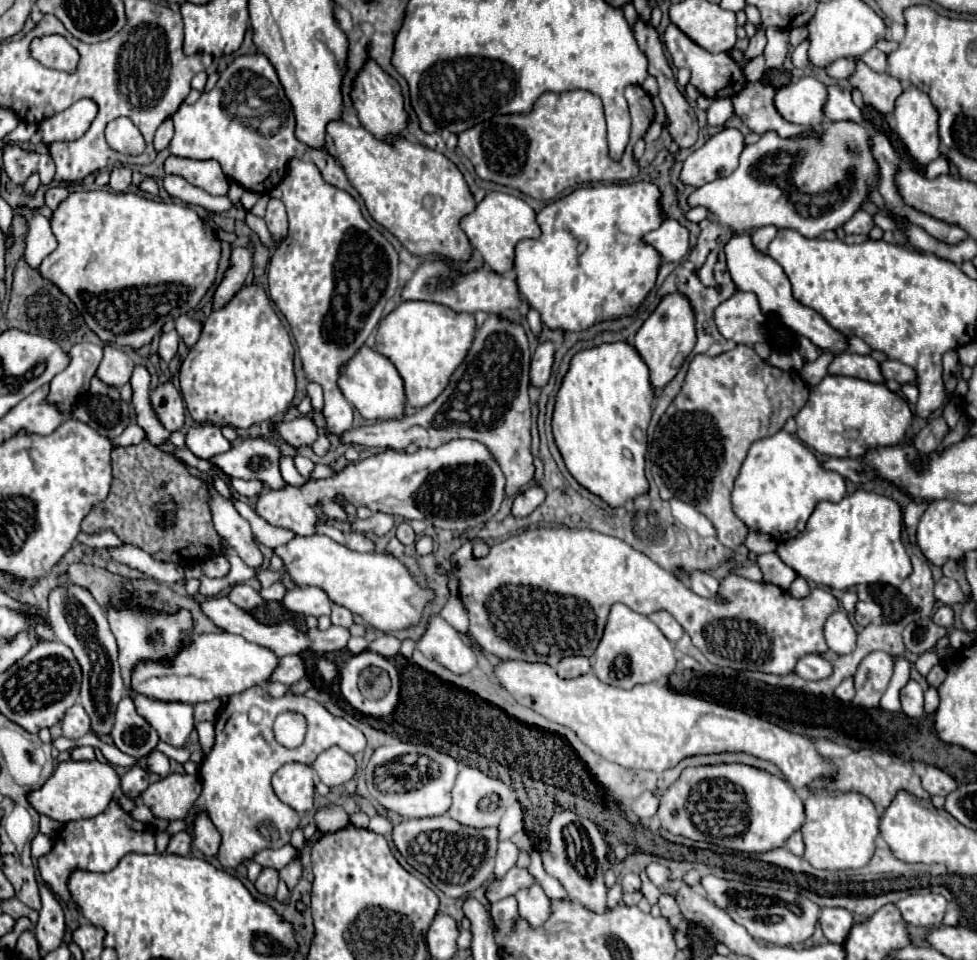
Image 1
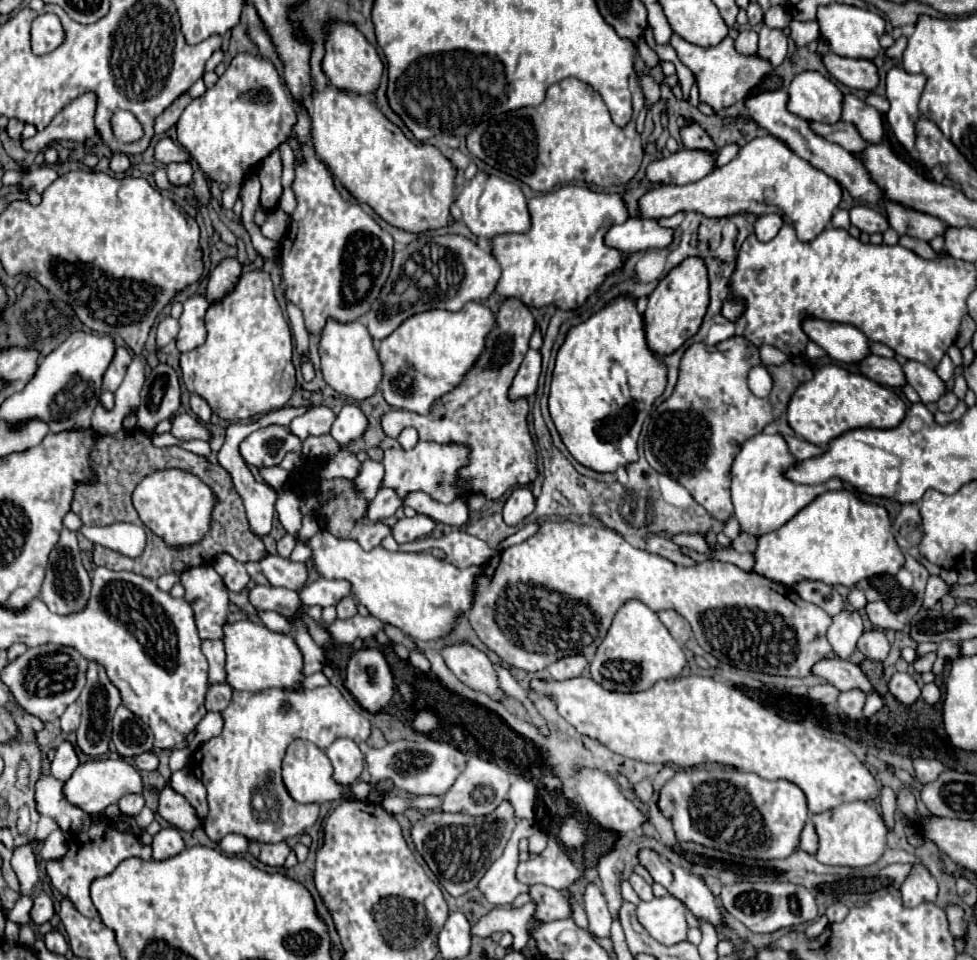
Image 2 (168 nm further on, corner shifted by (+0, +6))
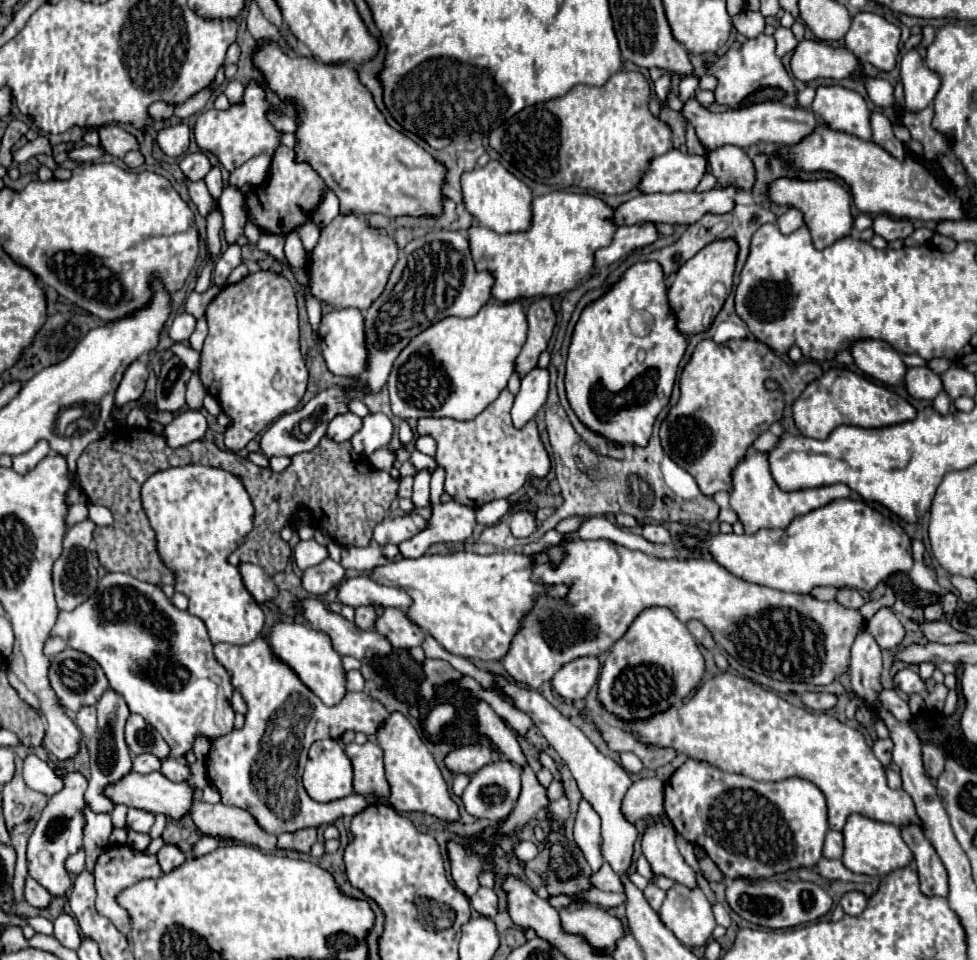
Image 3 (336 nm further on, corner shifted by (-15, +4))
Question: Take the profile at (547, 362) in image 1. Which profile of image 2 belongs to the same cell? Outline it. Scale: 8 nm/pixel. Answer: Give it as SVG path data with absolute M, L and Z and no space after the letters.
M529 349L511 387L509 387L509 399L515 401L515 399L521 399L521 397L531 397L537 389L537 381L539 381L539 375L541 375L541 353L539 351L533 351Z

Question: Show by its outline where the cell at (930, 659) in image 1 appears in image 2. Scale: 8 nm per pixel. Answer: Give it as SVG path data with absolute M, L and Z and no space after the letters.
M929 653L929 655L921 657L921 659L917 659L917 661L913 663L913 667L915 667L915 671L917 671L917 673L925 673L925 671L931 671L931 667L933 667L935 659L937 659L937 655L935 655L935 653Z

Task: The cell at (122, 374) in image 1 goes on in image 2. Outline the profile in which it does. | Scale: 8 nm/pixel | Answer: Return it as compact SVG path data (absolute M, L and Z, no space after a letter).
M117 347L115 351L115 357L109 365L109 369L105 371L105 377L103 377L103 391L117 391L117 387L121 385L123 377L125 377L125 371L131 363L131 353L123 347Z

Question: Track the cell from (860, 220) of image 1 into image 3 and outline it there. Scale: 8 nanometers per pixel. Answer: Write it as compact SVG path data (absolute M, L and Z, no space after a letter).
M878 215L874 219L872 229L876 235L884 237L886 241L894 241L894 239L906 239L914 231L914 225L908 219L894 219L888 215Z

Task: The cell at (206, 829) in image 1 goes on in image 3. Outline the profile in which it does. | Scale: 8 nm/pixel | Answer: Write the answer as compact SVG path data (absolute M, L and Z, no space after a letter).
M164 759L162 761L162 775L172 779L172 781L184 781L184 779L190 779L190 769L188 765L184 765L182 761L176 761L176 759Z

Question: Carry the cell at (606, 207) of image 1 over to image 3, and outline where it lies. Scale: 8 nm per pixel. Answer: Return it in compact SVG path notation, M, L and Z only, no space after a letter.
M552 191L542 197L534 197L532 201L532 225L528 231L522 233L506 233L498 235L492 229L484 229L482 225L474 225L468 229L470 249L478 271L490 271L494 275L492 295L502 301L510 303L516 299L530 299L530 297L556 297L576 289L586 275L594 269L594 251L600 247L608 247L612 235L616 231L616 223L612 223L612 207L604 203L600 197L588 193L570 193L570 191Z

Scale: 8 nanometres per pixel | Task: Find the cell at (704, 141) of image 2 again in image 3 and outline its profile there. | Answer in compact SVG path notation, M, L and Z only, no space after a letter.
M718 147L716 151L708 151L708 163L720 187L736 185L742 191L752 189L754 167L740 147Z

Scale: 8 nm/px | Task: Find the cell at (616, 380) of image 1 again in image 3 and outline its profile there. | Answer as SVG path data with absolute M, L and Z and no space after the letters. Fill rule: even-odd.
M656 261L632 265L610 293L582 311L572 335L564 381L568 403L588 429L602 435L610 445L646 447L652 435L652 425L658 413L668 405L674 389L678 365L686 351L686 337L676 329L676 319L666 301L664 279L662 267ZM636 311L650 313L652 317L652 327L646 327L644 333L640 333L640 327L630 327L630 317Z

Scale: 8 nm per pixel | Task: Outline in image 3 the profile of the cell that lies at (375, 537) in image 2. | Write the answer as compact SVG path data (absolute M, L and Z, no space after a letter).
M410 513L404 517L396 517L396 519L384 519L382 523L376 525L374 539L380 545L386 545L386 543L398 545L398 543L414 537L424 527L426 527L426 521L418 513Z

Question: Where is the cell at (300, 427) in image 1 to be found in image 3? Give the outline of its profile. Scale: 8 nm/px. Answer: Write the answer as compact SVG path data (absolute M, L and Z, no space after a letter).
M342 413L342 415L336 415L328 423L326 437L328 439L336 439L338 443L342 443L342 441L348 441L360 427L362 427L362 419L358 415L354 415L354 413Z

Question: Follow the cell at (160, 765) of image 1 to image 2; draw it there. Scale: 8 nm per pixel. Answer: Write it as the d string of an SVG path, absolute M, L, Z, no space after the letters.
M141 753L135 757L135 765L137 769L143 769L143 771L155 771L159 765L159 759L155 753Z

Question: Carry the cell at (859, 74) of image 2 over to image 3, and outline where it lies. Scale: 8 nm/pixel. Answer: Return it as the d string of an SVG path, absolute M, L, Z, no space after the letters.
M800 41L794 55L792 55L792 73L800 81L812 81L818 77L824 79L852 79L862 77L864 71L860 67L860 61L846 49L846 47L830 47L826 43L818 41Z

